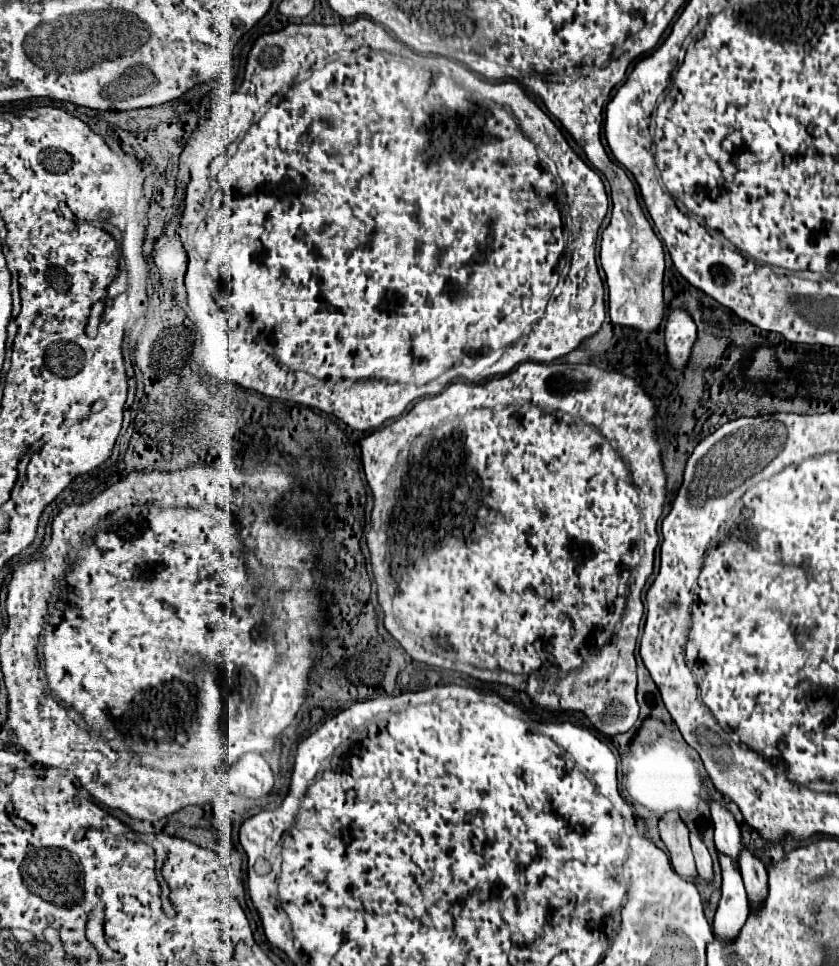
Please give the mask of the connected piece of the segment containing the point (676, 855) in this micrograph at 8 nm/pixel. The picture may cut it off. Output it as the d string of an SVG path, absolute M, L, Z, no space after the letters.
M677 812L663 814L659 820L659 834L665 842L671 858L671 866L679 876L697 876L691 846L689 846L689 830Z

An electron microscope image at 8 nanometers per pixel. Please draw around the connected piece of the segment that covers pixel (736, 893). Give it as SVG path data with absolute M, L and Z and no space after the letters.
M719 854L719 864L723 874L723 888L715 912L713 930L721 942L731 942L747 920L749 900L741 880L741 872L737 864L733 864L733 858L723 858L723 854Z

